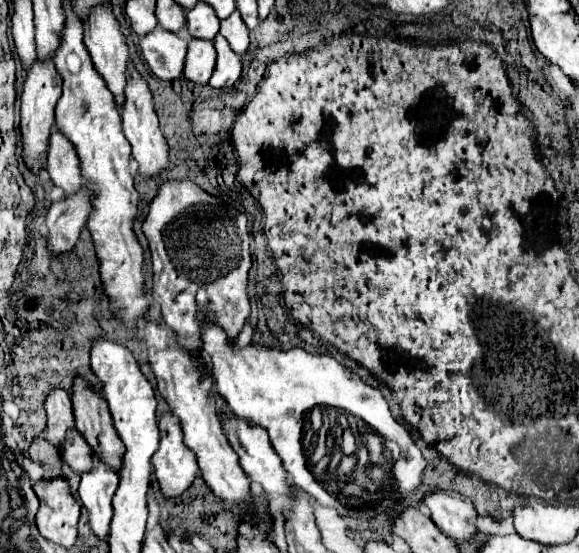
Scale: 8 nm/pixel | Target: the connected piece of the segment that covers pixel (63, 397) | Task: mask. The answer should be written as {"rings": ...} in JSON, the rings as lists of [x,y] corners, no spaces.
{"rings":[[[54,388],[48,394],[44,408],[48,414],[46,438],[62,452],[62,458],[78,474],[90,470],[92,468],[92,448],[88,448],[88,442],[80,438],[80,432],[74,426],[70,394],[62,388]]]}

